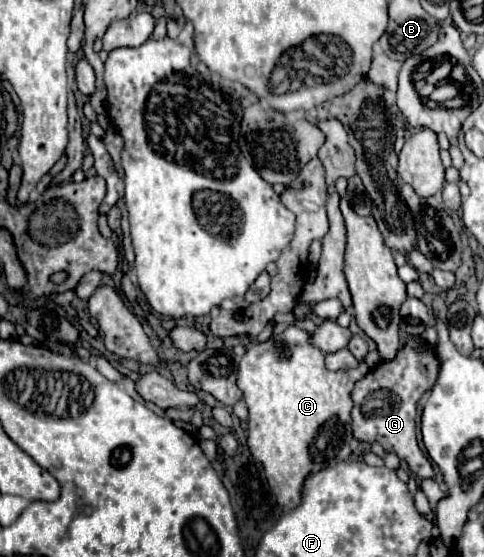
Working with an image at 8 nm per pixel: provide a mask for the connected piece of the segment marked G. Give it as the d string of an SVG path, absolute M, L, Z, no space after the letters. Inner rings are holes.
M411 336L405 346L397 352L397 358L389 362L379 362L375 368L367 372L365 378L361 378L351 398L355 402L353 406L353 436L361 442L373 444L379 442L387 452L397 454L403 462L407 462L409 472L419 478L433 478L433 468L427 458L423 458L423 452L417 446L415 438L415 408L417 400L435 386L439 376L439 358L435 350L421 340L419 336Z

